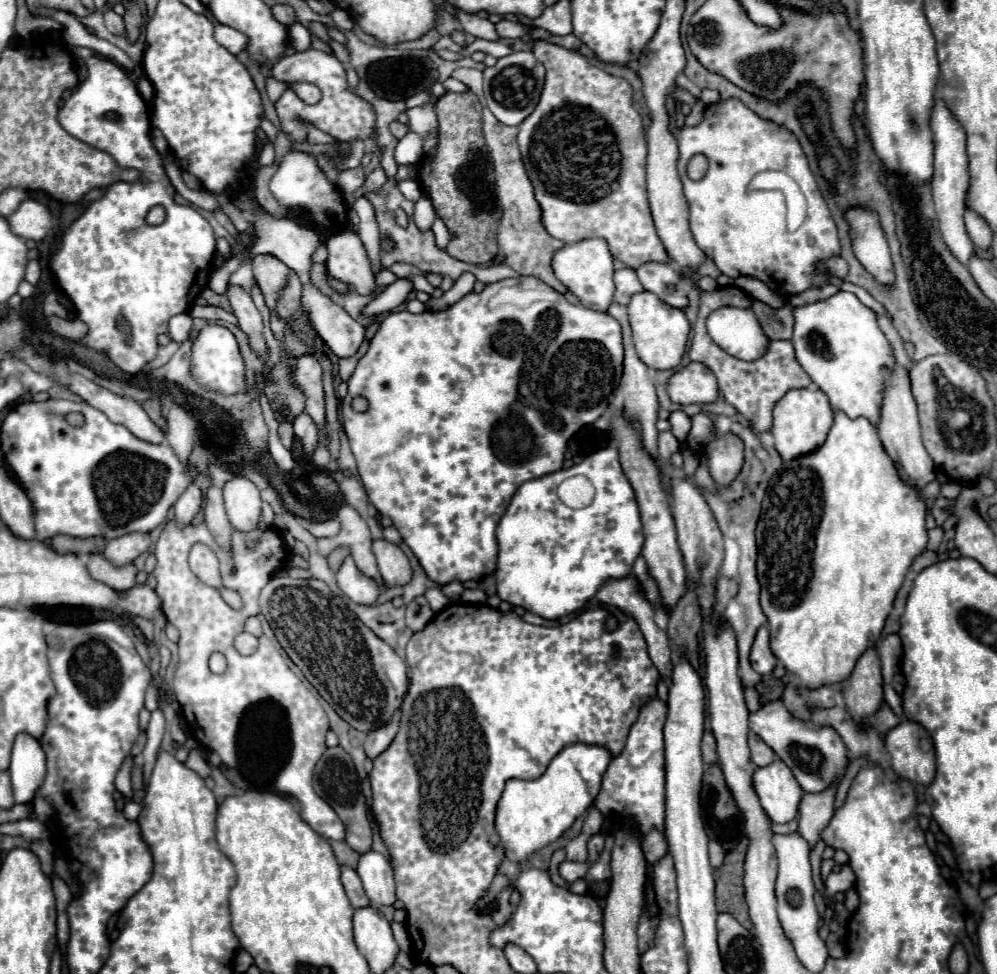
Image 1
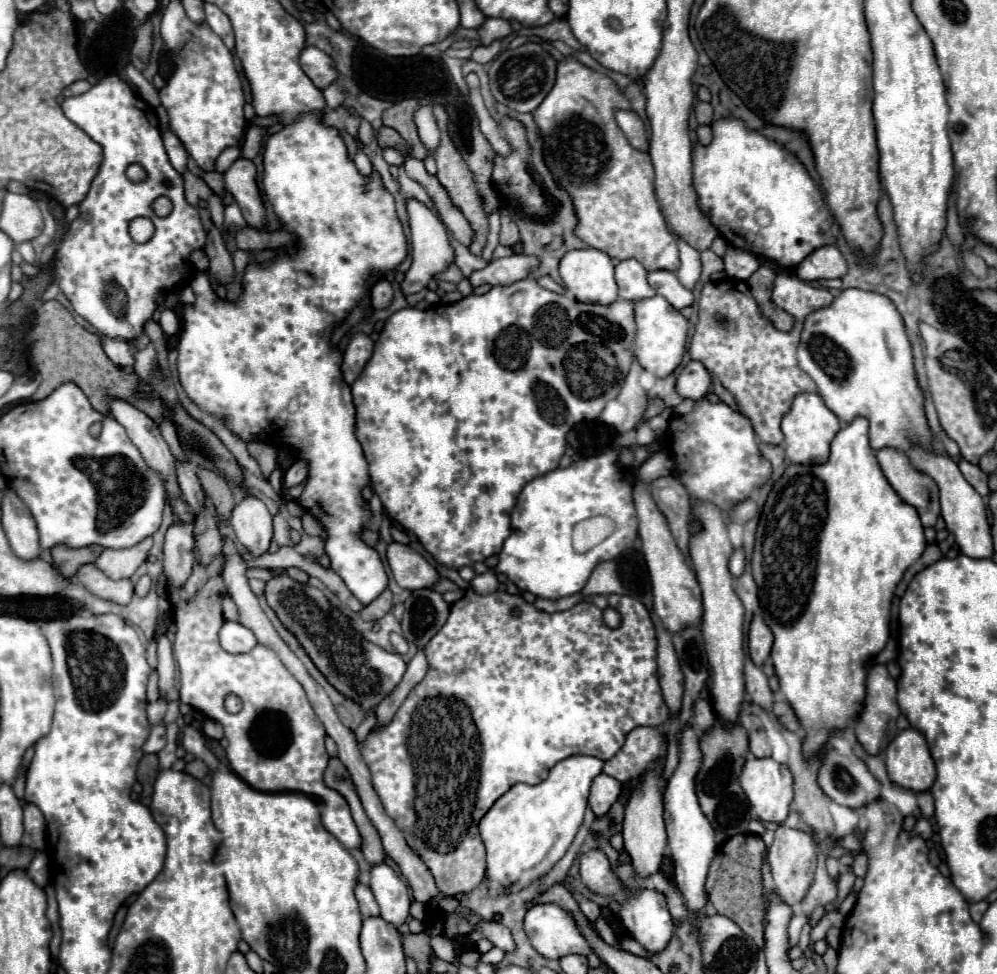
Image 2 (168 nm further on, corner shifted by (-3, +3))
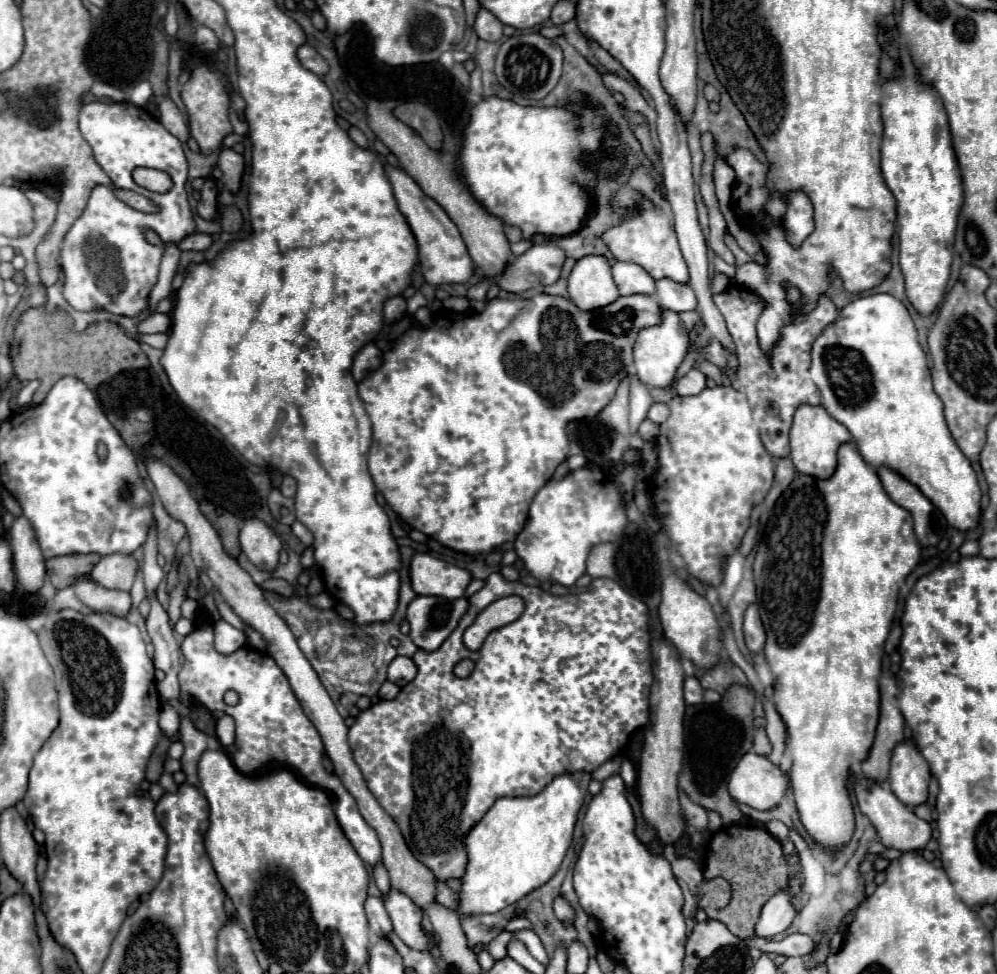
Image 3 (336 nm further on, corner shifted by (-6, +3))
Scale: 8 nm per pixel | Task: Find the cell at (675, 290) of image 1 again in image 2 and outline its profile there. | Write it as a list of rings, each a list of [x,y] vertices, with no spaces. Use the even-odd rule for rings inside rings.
[[[652,271],[648,273],[648,283],[656,289],[658,295],[662,295],[674,309],[684,309],[684,307],[690,307],[694,297],[692,297],[692,291],[686,289],[676,273],[672,271]]]

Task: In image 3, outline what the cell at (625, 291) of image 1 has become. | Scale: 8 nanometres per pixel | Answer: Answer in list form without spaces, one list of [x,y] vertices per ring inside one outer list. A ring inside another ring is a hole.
[[[637,263],[613,265],[613,279],[621,295],[655,295],[655,279]]]

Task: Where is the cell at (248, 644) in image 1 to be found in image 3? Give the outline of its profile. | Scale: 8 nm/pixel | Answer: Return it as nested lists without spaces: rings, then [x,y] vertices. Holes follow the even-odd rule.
[[[217,621],[213,625],[213,631],[215,631],[215,649],[223,655],[229,655],[229,653],[235,653],[237,649],[245,647],[247,645],[247,637],[241,629],[235,629],[231,627],[227,621]]]

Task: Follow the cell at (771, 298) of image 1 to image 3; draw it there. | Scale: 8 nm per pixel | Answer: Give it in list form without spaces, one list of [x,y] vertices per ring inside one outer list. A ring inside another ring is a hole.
[[[887,293],[859,297],[847,303],[831,325],[813,341],[809,375],[819,387],[821,405],[831,417],[843,423],[857,441],[859,453],[871,467],[887,465],[917,485],[921,493],[945,515],[947,523],[963,533],[977,527],[981,517],[981,487],[969,459],[955,445],[945,417],[943,403],[931,385],[925,351],[917,341],[917,329],[907,307]]]

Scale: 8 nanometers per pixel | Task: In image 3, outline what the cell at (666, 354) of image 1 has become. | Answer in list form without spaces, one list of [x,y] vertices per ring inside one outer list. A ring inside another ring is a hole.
[[[661,309],[661,323],[639,331],[639,337],[635,343],[637,377],[647,387],[661,387],[661,389],[671,387],[671,383],[675,381],[675,373],[687,355],[687,347],[689,347],[689,333],[681,323],[679,313],[671,309]]]

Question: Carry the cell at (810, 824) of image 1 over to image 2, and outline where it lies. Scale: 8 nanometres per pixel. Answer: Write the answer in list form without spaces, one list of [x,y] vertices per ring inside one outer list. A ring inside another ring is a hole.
[[[780,825],[776,829],[774,843],[768,851],[768,861],[770,861],[772,875],[774,875],[774,891],[776,891],[776,897],[780,901],[784,901],[786,905],[796,905],[804,899],[808,887],[814,881],[816,857],[818,857],[818,849],[808,833],[800,833],[796,829],[790,829],[784,825]]]

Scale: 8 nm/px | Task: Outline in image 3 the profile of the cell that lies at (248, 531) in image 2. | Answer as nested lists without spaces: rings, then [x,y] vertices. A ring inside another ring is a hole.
[[[257,517],[245,519],[241,525],[239,541],[241,541],[241,551],[249,557],[253,565],[267,571],[275,569],[281,551],[281,539],[265,521]]]

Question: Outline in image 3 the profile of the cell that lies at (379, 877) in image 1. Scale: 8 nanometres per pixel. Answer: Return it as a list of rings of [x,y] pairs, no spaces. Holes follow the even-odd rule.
[[[391,889],[383,897],[383,903],[391,917],[393,931],[399,935],[399,939],[405,945],[409,945],[411,949],[419,949],[419,951],[425,951],[431,947],[429,939],[425,937],[421,929],[421,909],[405,893]]]

